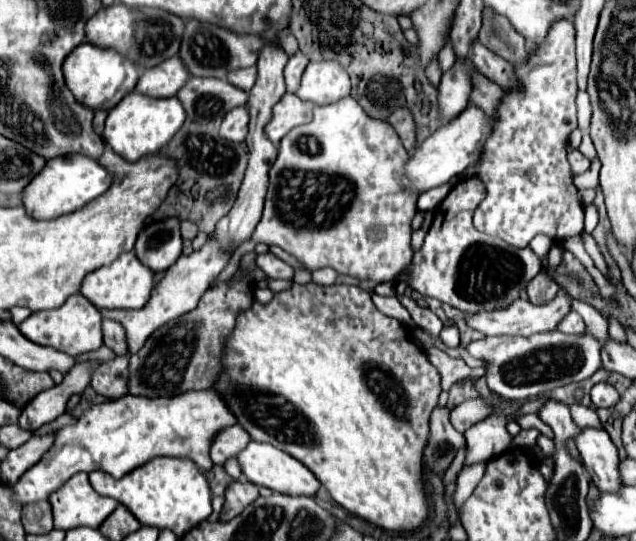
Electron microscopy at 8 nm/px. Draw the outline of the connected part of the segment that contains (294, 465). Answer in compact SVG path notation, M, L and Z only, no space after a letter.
M250 441L246 449L242 449L238 453L238 463L242 467L242 473L246 475L246 479L254 485L260 487L268 487L272 491L280 491L284 495L308 495L314 497L320 481L314 477L314 473L304 467L304 463L300 463L298 459L294 459L292 455L288 455L286 451L280 451L268 443L258 443L258 441Z

